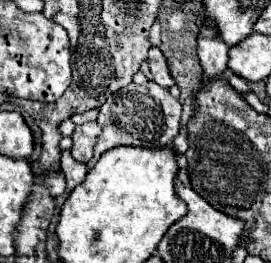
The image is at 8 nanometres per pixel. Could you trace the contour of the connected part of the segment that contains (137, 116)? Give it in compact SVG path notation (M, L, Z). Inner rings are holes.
M148 80L142 86L132 82L126 88L114 92L100 106L98 124L102 126L102 134L98 136L94 156L86 162L86 168L92 168L96 160L114 146L168 146L180 130L180 112L182 104L172 98L168 88L154 84L154 80Z

